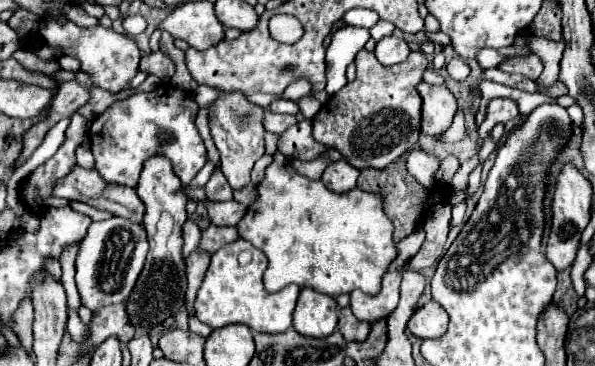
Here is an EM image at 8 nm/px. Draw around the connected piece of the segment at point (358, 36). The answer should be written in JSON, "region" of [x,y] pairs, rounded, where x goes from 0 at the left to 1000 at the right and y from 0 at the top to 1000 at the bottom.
{"region":[[[578,68],[565,90],[558,90],[558,117],[548,145],[548,172],[551,172],[548,249],[551,249],[551,260],[561,260],[585,227],[582,183],[595,167],[598,145],[605,134],[612,134],[618,107],[622,107],[618,79],[605,79],[605,74]]]}

